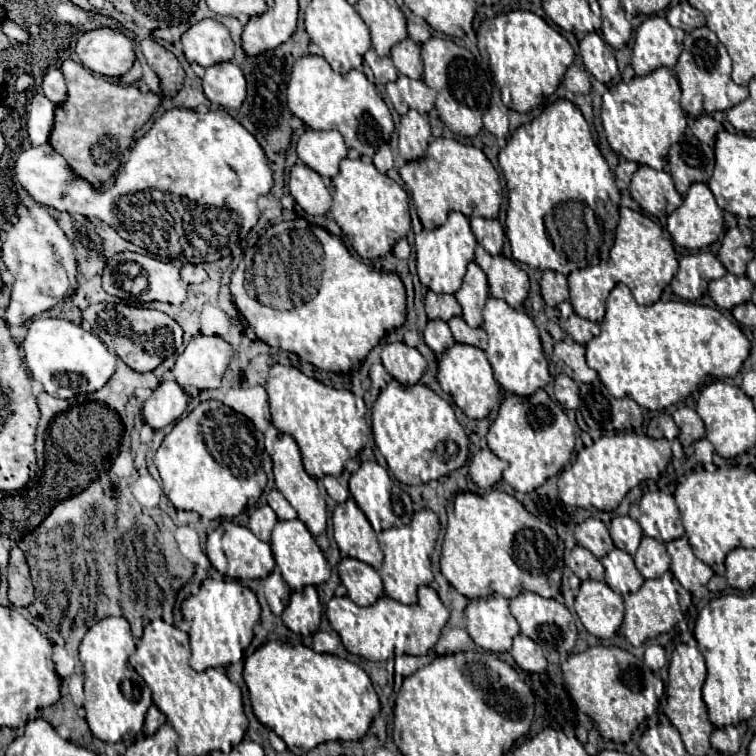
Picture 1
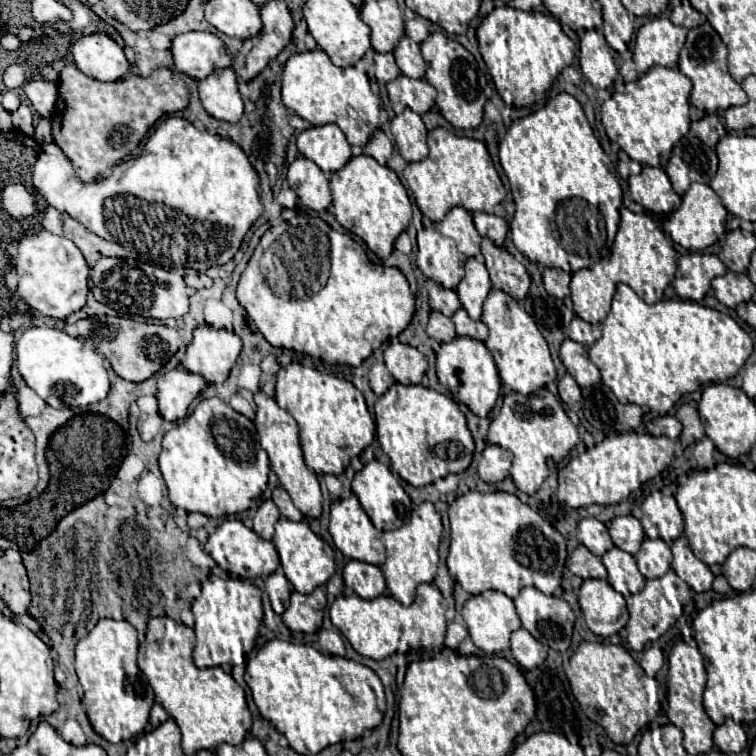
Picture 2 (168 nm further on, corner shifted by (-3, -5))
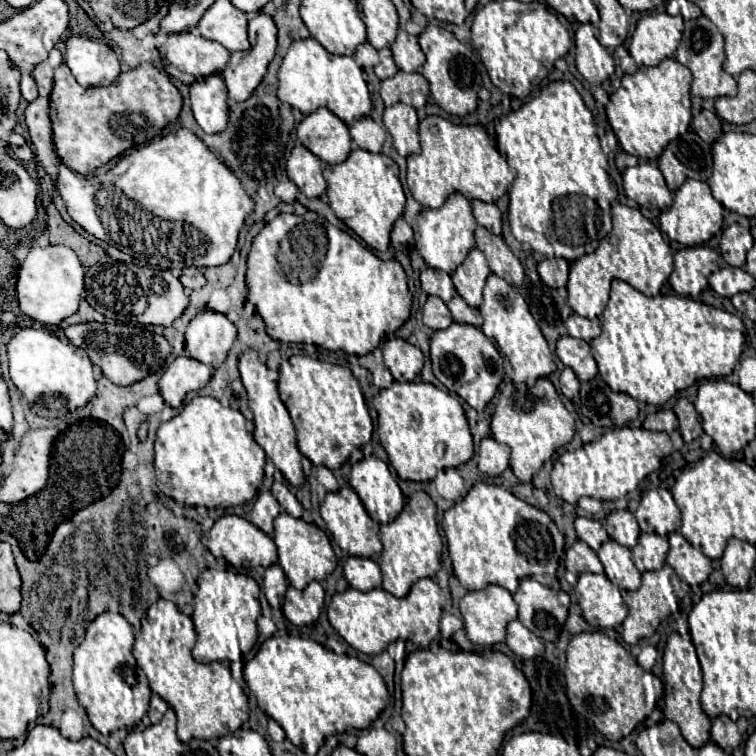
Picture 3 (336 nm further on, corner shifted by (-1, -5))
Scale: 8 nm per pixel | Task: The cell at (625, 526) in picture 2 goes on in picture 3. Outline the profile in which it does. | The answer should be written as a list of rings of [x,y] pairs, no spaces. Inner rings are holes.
[[[628,509],[610,513],[604,525],[606,525],[606,531],[612,541],[616,541],[628,549],[632,549],[638,543],[640,527],[636,523],[636,517]]]

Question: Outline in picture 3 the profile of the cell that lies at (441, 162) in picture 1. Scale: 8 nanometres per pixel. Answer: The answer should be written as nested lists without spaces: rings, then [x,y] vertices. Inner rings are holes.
[[[442,117],[420,121],[420,155],[408,157],[406,183],[412,197],[430,209],[440,209],[452,193],[462,193],[468,201],[494,203],[512,185],[514,171],[488,139],[480,125],[454,125]]]

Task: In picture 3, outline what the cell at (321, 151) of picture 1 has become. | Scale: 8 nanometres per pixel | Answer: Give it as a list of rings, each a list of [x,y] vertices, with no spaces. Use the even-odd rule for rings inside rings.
[[[328,109],[304,117],[298,125],[298,141],[328,165],[344,163],[352,149],[348,127]]]

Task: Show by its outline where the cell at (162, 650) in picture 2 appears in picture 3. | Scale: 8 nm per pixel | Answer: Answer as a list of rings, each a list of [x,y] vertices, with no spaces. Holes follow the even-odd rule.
[[[160,599],[146,611],[142,619],[140,637],[136,637],[134,649],[132,649],[138,665],[142,667],[142,671],[150,681],[152,693],[160,695],[170,705],[170,709],[174,709],[178,717],[178,739],[182,743],[190,743],[192,739],[204,739],[204,741],[220,739],[224,735],[232,735],[248,721],[248,697],[230,675],[230,669],[222,663],[208,663],[208,665],[196,663],[192,659],[194,643],[196,643],[196,631],[194,631],[192,619],[180,613],[174,603]]]

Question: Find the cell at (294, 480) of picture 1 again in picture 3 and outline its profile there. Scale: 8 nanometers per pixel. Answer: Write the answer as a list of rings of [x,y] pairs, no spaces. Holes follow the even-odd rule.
[[[246,351],[240,357],[240,377],[242,377],[242,383],[248,391],[248,403],[250,403],[250,409],[254,413],[254,441],[266,451],[266,457],[274,463],[274,467],[278,471],[282,471],[282,475],[286,477],[286,481],[290,485],[302,487],[306,477],[304,477],[304,471],[300,465],[302,455],[300,455],[298,445],[296,445],[296,429],[292,425],[292,419],[288,415],[286,405],[282,403],[282,399],[278,395],[276,383],[268,379],[268,369],[258,359],[258,355],[254,351]]]

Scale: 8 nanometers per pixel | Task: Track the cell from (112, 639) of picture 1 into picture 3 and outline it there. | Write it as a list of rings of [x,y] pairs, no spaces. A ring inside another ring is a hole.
[[[102,613],[86,629],[86,639],[74,649],[72,683],[90,723],[110,735],[118,729],[136,727],[148,711],[150,687],[144,671],[132,657],[134,629],[120,613]]]

